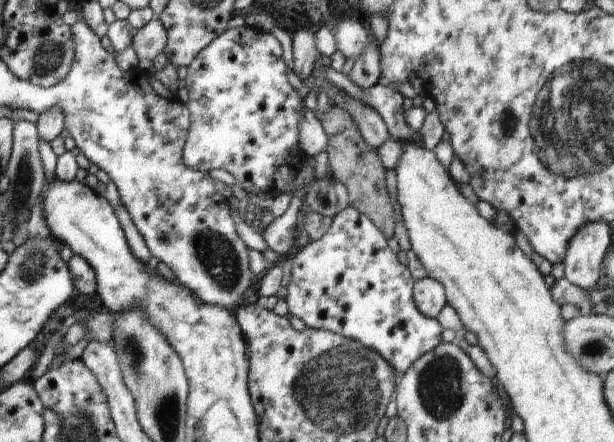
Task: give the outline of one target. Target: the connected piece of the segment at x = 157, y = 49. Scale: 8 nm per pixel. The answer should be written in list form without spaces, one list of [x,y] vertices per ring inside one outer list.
[[[157,17],[141,27],[132,38],[132,47],[139,58],[138,67],[151,76],[156,73],[153,61],[167,48],[167,33]]]

